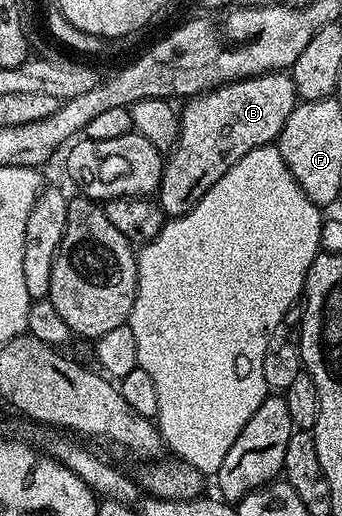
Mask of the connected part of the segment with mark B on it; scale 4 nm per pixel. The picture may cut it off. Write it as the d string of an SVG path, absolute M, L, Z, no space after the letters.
M289 72L262 73L259 77L245 77L230 81L204 93L191 97L181 106L178 119L178 138L169 150L162 166L162 178L156 190L158 205L167 218L182 217L248 151L258 145L277 142L288 115L300 98Z

